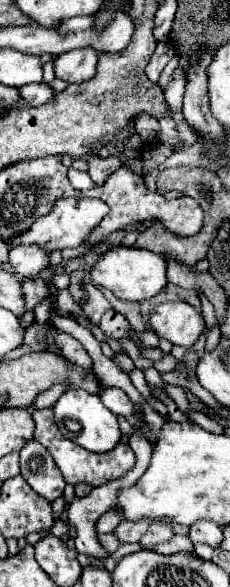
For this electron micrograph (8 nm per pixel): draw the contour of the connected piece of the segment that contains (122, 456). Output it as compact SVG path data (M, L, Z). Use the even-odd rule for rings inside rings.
M46 408L46 410L34 410L32 412L32 418L36 422L36 430L34 430L34 438L40 442L40 444L46 444L46 448L50 450L54 462L58 464L58 468L64 472L64 480L68 484L76 484L76 482L88 482L92 484L94 488L96 486L102 486L106 482L112 482L120 476L124 476L128 470L134 468L136 464L136 456L132 452L132 448L128 444L122 444L118 442L114 450L110 452L104 452L104 454L98 454L98 452L90 452L90 450L84 450L82 446L74 444L72 440L68 440L66 436L62 436L62 432L58 430L56 422L54 422L54 416L52 416L52 410Z

